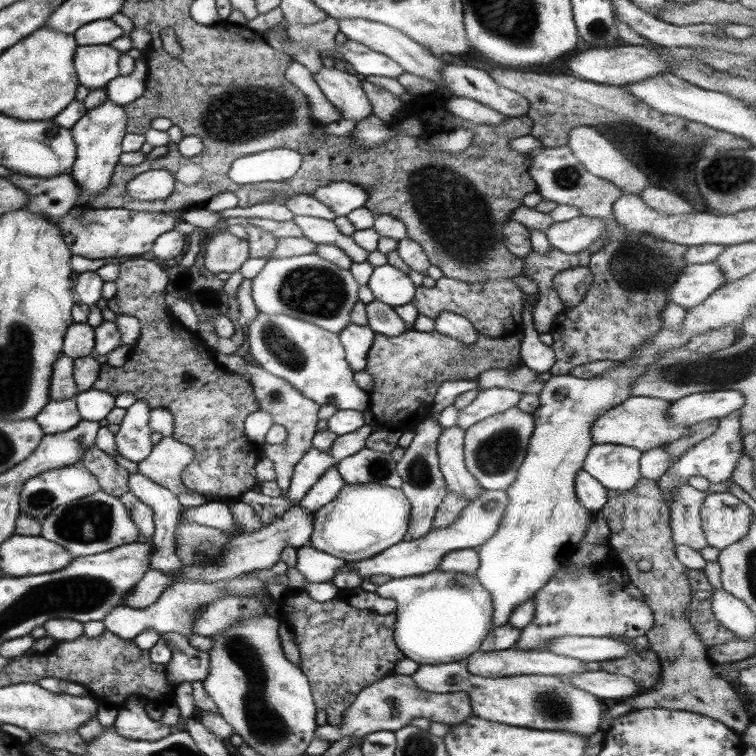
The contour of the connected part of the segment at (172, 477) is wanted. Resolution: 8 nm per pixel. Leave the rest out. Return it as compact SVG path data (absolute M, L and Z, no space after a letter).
M172 436L162 437L152 452L138 463L138 473L148 476L176 496L184 492L192 494L193 491L181 481L181 469L193 460L194 455L192 447L174 440Z

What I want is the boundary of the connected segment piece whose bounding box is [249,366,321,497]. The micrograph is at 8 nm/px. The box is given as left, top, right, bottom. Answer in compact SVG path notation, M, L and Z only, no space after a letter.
M262 367L254 368L256 372L250 376L251 383L256 400L260 404L260 410L266 410L272 414L276 424L282 424L288 433L284 444L281 447L265 447L263 450L267 454L266 457L274 463L276 474L276 482L282 490L282 496L286 497L288 488L290 487L291 478L298 461L306 454L306 451L312 447L314 435L316 435L316 424L319 420L320 405L314 402L292 387L286 380L269 374Z

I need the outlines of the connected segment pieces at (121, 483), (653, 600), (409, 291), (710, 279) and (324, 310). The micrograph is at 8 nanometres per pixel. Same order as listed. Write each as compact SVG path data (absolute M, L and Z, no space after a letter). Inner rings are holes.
M95 444L88 447L78 464L92 472L102 490L110 496L120 498L130 490L128 470L120 467L114 456L102 452Z
M641 477L632 490L618 492L618 490L608 490L608 500L601 508L602 513L608 521L610 527L610 540L608 547L616 551L617 558L621 561L624 571L629 575L629 582L633 584L644 595L645 604L650 606L654 614L654 627L648 630L646 638L650 643L650 651L653 651L661 663L661 678L659 685L655 688L644 690L636 696L627 700L634 710L648 708L664 708L672 711L687 711L705 715L707 718L718 720L731 730L742 734L752 723L752 718L745 708L745 696L734 689L732 683L726 678L720 678L713 670L712 664L707 655L707 648L704 647L700 636L694 631L689 622L687 609L692 607L692 590L690 582L686 577L687 568L678 560L674 548L675 542L672 540L672 529L670 529L670 509L666 504L664 494L654 480L646 480ZM640 560L649 560L652 568L648 572L638 569Z
M388 263L374 267L367 285L377 301L394 308L411 303L417 289L406 273Z
M715 261L689 264L684 267L668 291L669 303L674 302L687 310L702 304L712 293L726 284L724 272Z
M316 253L288 258L270 258L253 278L252 298L259 312L272 316L286 314L340 334L350 323L350 312L360 301L360 285L350 269L338 268Z

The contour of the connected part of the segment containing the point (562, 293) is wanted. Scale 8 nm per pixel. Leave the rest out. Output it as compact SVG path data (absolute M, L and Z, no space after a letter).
M585 266L564 269L554 276L554 288L565 308L574 308L584 299L592 285L594 274Z

